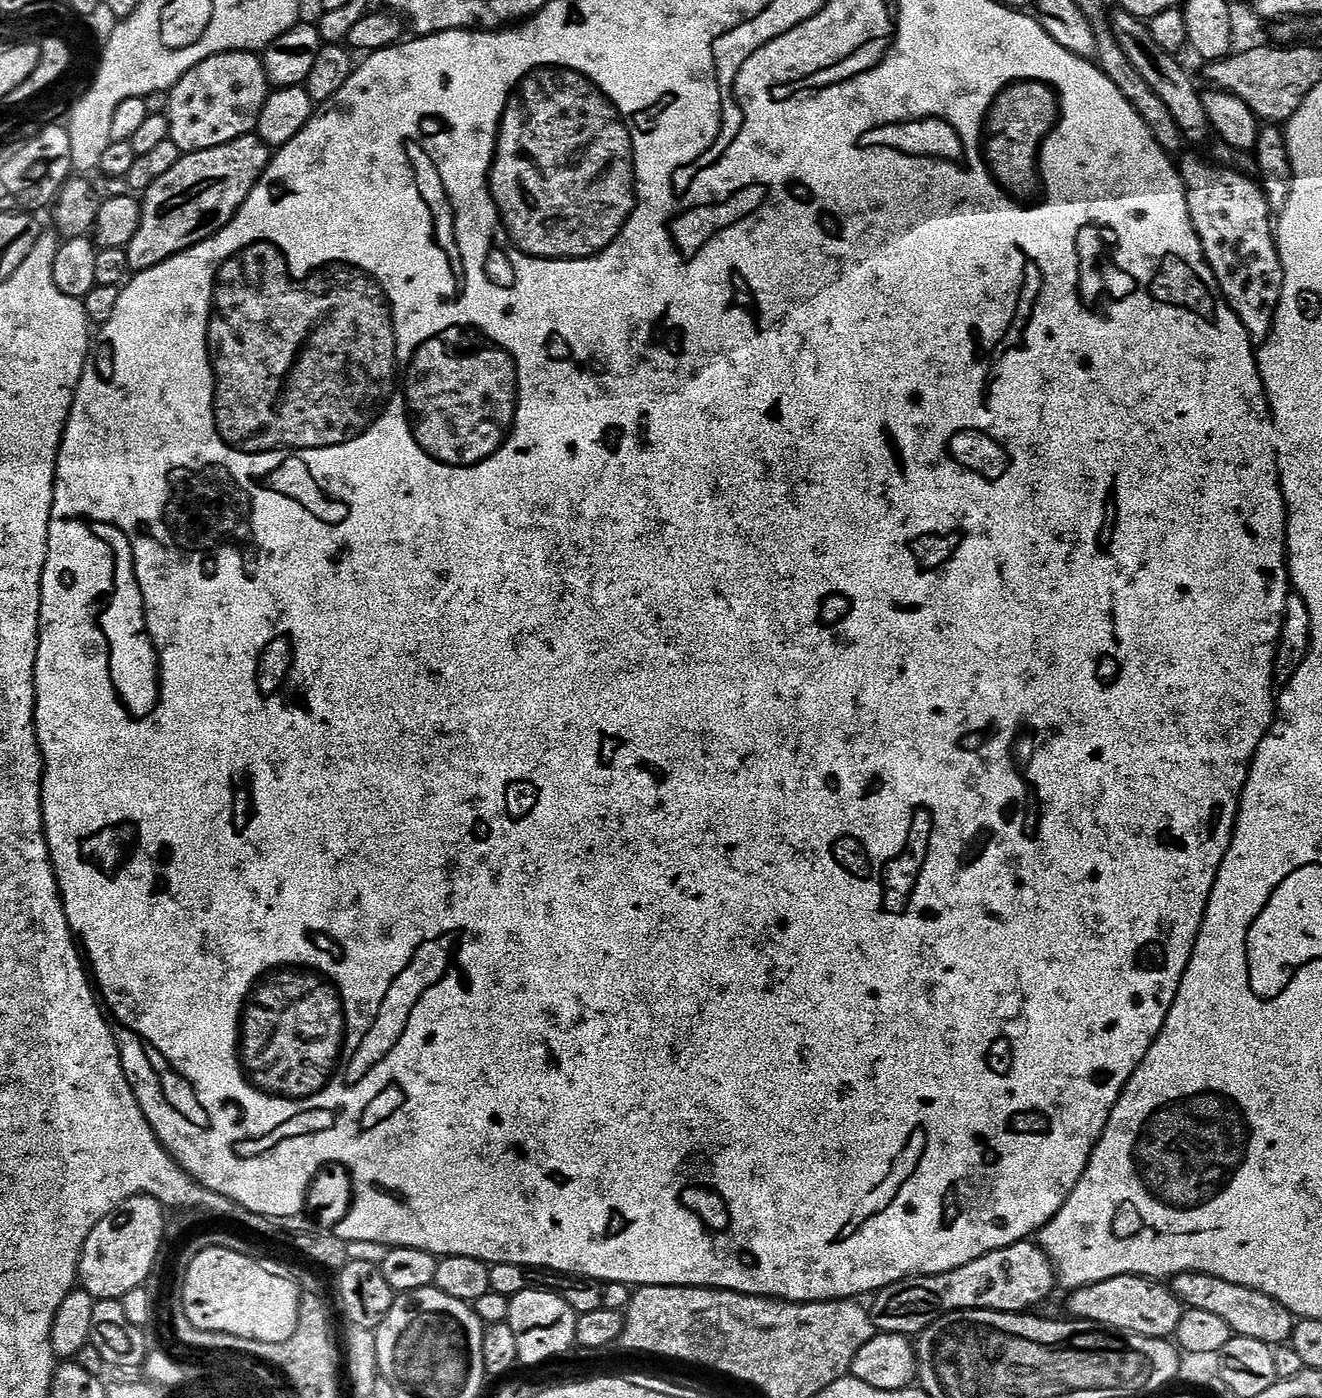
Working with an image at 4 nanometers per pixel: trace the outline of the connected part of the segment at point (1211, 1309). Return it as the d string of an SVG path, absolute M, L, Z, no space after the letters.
M1183 1272L1171 1277L1170 1287L1185 1309L1206 1310L1217 1318L1224 1319L1226 1326L1230 1326L1230 1330L1235 1335L1258 1338L1258 1342L1266 1342L1273 1346L1287 1345L1298 1323L1297 1317L1292 1315L1289 1308L1282 1306L1282 1302L1258 1290L1250 1290L1246 1286L1226 1282L1214 1274Z

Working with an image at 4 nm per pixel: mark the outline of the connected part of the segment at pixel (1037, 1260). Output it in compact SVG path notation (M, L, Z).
M1031 1239L1020 1240L1017 1244L1006 1246L1002 1250L994 1250L990 1254L986 1254L982 1258L978 1258L974 1262L966 1262L966 1266L958 1266L958 1270L950 1270L946 1274L934 1274L933 1276L911 1276L909 1280L899 1280L897 1284L892 1284L888 1288L884 1288L875 1293L873 1304L870 1304L872 1314L872 1322L876 1325L881 1333L890 1335L902 1335L909 1338L919 1337L920 1333L927 1332L933 1326L939 1325L945 1318L951 1317L953 1312L969 1312L970 1310L994 1310L995 1312L1018 1312L1021 1314L1031 1313L1039 1304L1044 1304L1052 1296L1052 1291L1057 1291L1058 1277L1056 1274L1056 1266L1053 1264L1051 1257L1044 1252L1039 1243L1033 1242Z

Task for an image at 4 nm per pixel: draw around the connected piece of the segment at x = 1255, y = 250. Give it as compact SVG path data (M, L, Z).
M1188 156L1178 164L1192 225L1228 305L1252 337L1253 345L1259 346L1266 343L1272 332L1284 285L1280 251L1276 248L1274 213L1268 207L1263 188L1251 175L1204 160Z

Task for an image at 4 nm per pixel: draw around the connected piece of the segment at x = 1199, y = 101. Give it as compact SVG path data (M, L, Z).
M1123 10L1117 11L1111 17L1112 29L1130 62L1134 62L1134 68L1146 78L1146 82L1162 102L1166 102L1166 108L1174 118L1174 122L1182 133L1185 141L1193 140L1200 144L1207 136L1210 136L1210 125L1208 115L1204 109L1204 97L1201 89L1196 89L1194 81L1188 77L1188 72L1179 64L1177 57L1173 53L1162 50L1158 42L1154 42L1154 34L1150 34L1147 23L1137 16L1130 15Z

